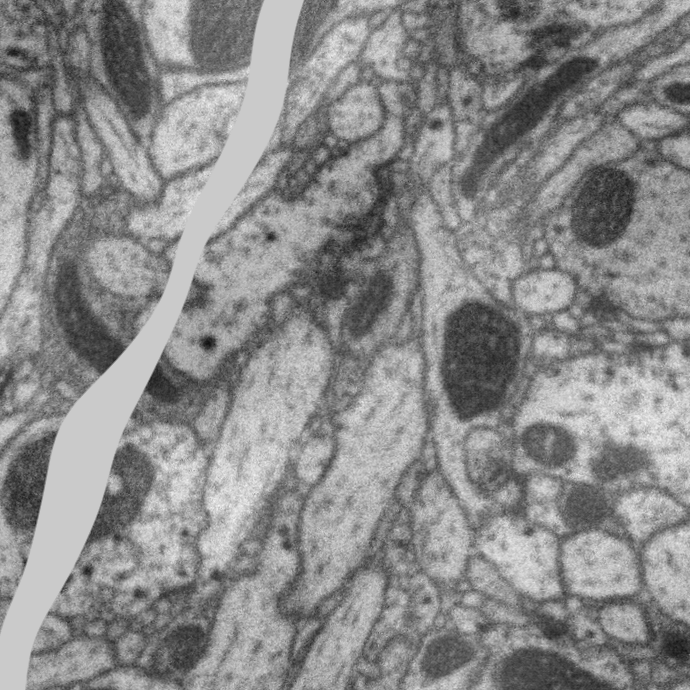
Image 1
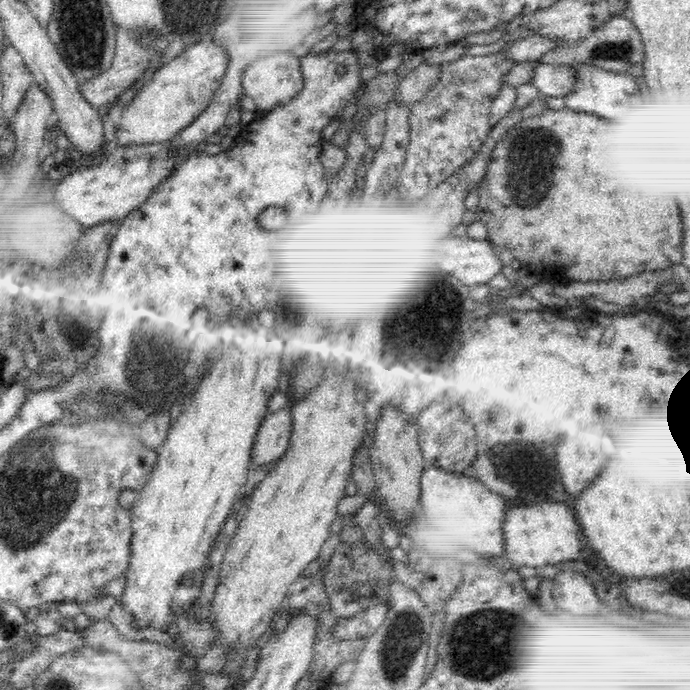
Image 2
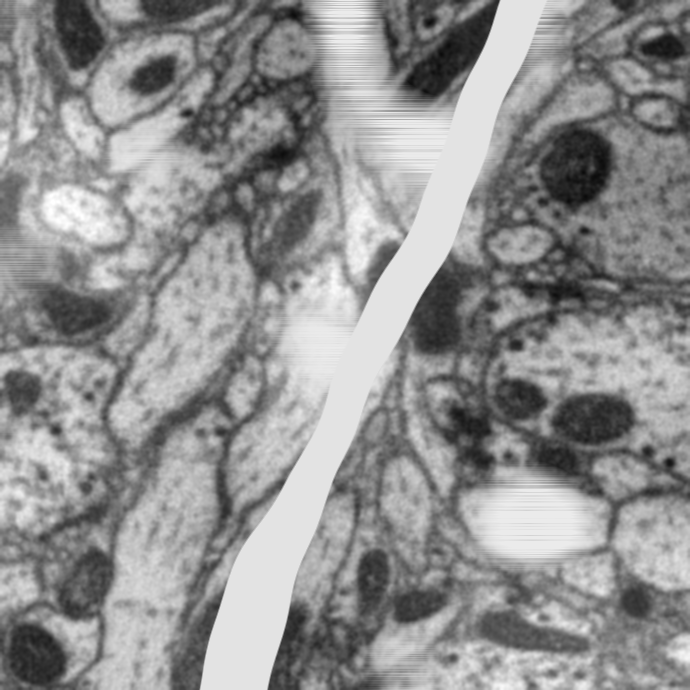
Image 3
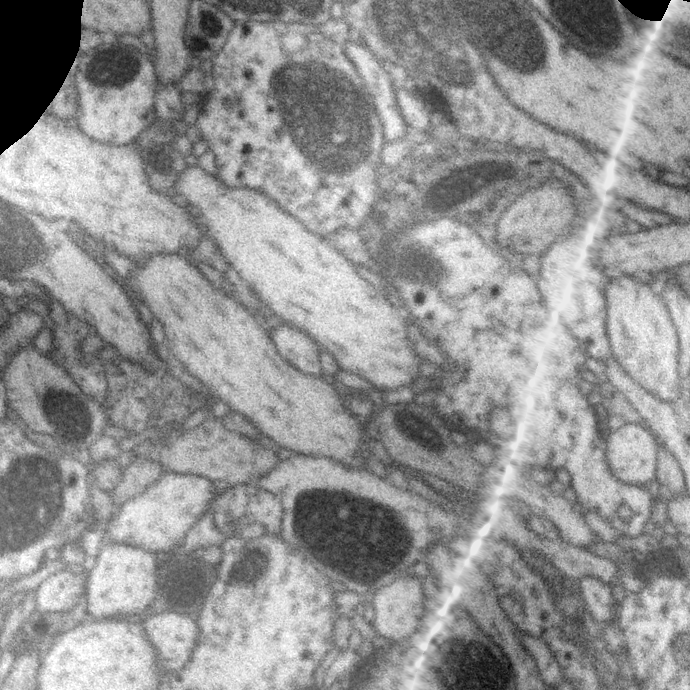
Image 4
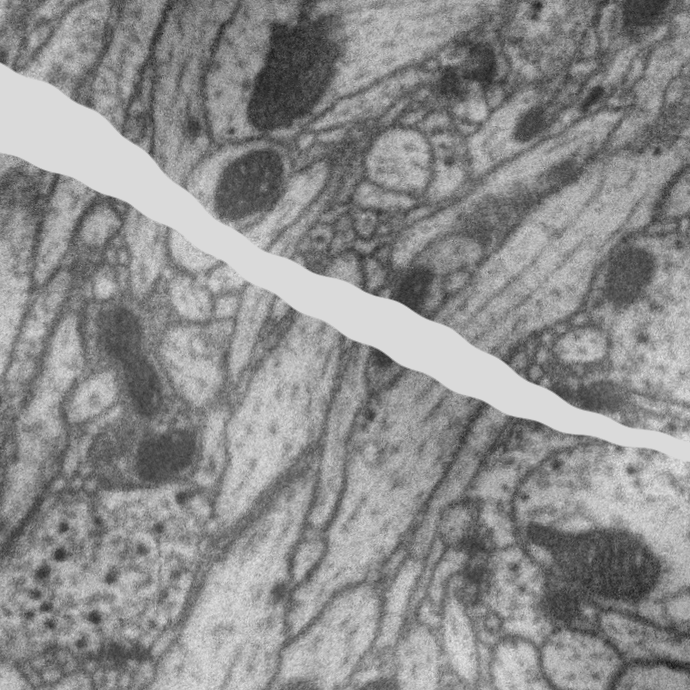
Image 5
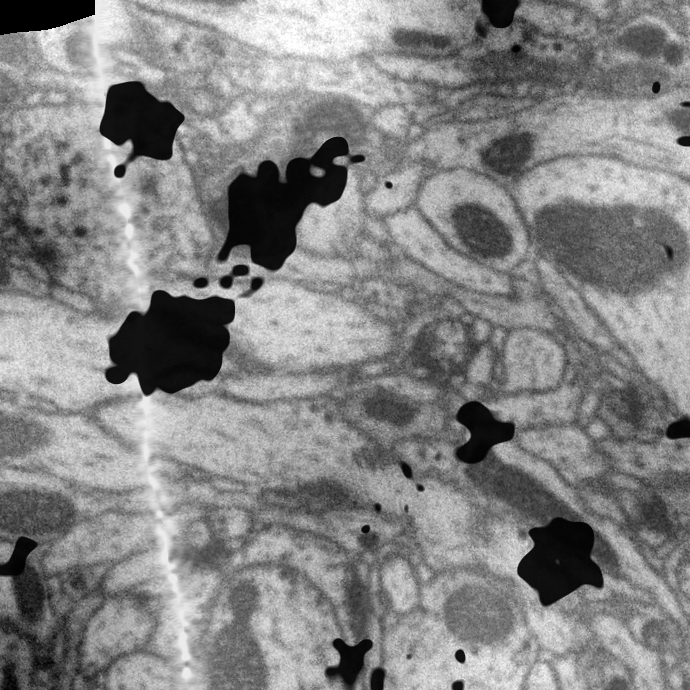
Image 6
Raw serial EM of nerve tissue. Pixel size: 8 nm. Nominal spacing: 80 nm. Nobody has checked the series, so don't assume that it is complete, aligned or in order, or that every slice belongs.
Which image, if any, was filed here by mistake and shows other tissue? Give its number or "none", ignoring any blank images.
none

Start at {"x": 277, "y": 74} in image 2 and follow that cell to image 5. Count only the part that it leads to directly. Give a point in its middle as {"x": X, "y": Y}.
{"x": 399, "y": 158}

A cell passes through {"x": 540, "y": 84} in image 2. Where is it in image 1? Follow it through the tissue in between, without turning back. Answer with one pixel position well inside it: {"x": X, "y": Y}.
{"x": 648, "y": 121}

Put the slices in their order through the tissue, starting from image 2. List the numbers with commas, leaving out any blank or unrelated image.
2, 4, 1, 3, 6, 5

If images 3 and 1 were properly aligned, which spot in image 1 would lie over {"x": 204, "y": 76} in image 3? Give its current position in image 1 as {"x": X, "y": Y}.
{"x": 290, "y": 145}

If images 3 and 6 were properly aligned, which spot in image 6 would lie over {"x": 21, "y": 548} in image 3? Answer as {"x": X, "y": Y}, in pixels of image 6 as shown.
{"x": 0, "y": 202}

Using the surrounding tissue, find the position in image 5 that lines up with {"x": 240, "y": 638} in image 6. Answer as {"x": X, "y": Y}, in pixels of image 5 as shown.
{"x": 568, "y": 547}

